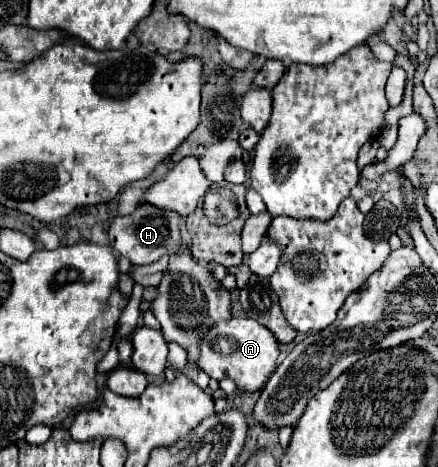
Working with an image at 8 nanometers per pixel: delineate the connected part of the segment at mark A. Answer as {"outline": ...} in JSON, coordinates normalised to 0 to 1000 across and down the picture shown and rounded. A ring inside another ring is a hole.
{"outline":[[[525,681],[493,690],[493,698],[484,698],[484,707],[475,707],[475,715],[457,728],[457,762],[447,784],[489,814],[530,809],[553,839],[589,839],[621,801],[630,767],[635,732],[612,702],[575,681]]]}

